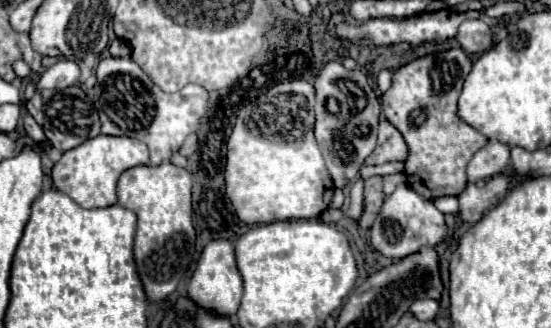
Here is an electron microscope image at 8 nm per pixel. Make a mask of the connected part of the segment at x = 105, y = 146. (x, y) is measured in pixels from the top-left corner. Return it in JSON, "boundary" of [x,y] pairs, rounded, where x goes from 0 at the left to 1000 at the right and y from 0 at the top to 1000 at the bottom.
{"boundary":[[[178,412],[171,424],[152,430],[138,454],[120,460],[94,515],[94,552],[105,582],[131,601],[152,637],[203,631],[214,619],[211,613],[214,540],[236,509],[269,503],[269,497],[272,497],[269,448],[258,430],[247,430],[240,418]]]}

